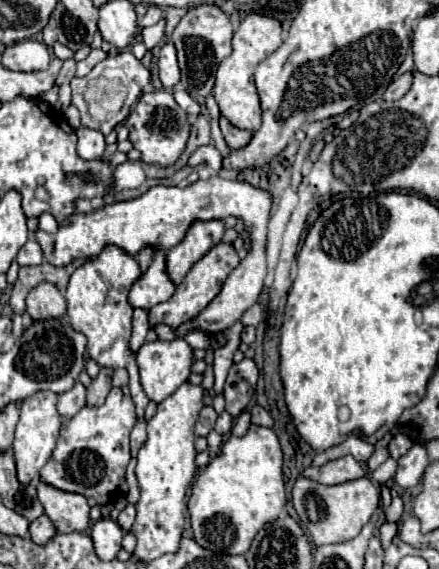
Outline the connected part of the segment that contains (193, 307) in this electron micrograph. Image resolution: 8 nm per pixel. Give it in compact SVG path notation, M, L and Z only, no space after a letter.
M220 241L218 245L214 245L200 261L194 263L194 267L188 271L184 281L178 285L176 293L168 301L158 303L156 307L150 309L150 325L154 327L156 323L166 323L166 325L170 325L174 329L174 327L182 325L182 321L188 321L190 317L200 313L218 295L222 283L232 273L232 269L238 267L238 263L240 263L240 257L238 257L238 253L236 253L232 243Z

